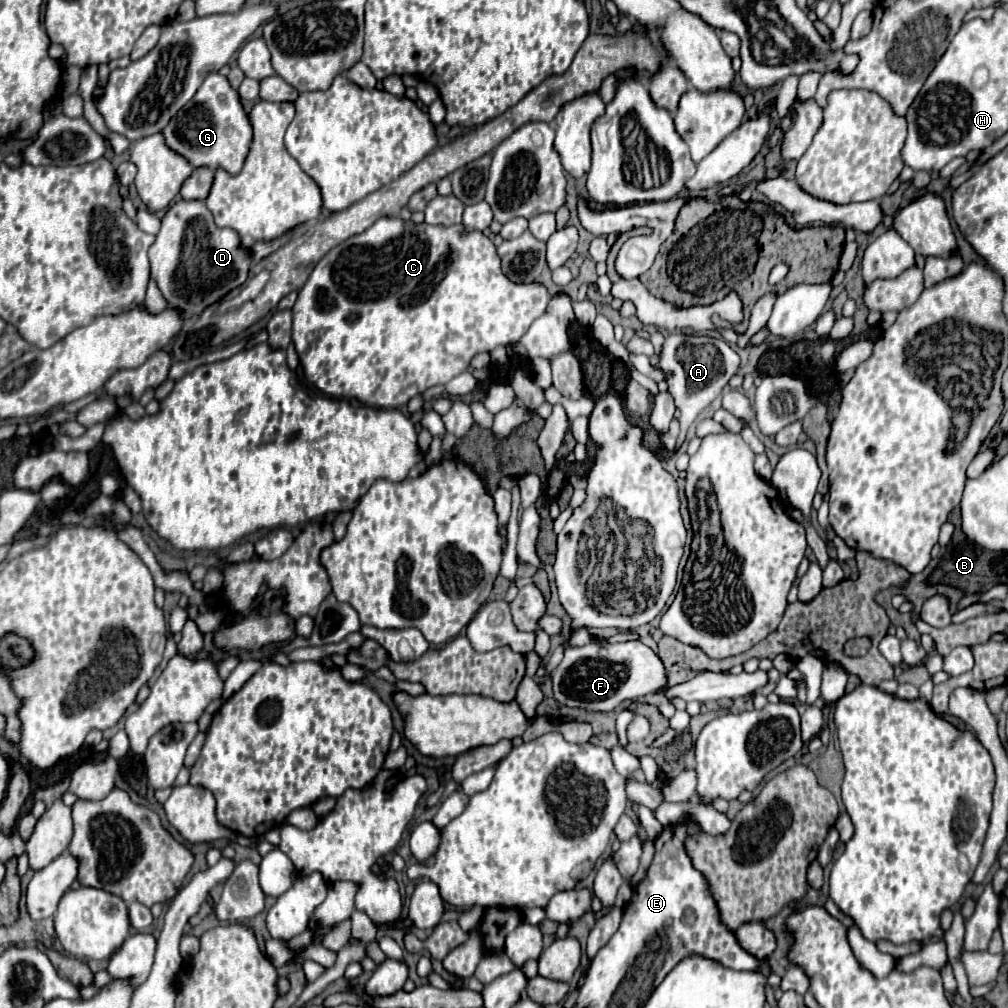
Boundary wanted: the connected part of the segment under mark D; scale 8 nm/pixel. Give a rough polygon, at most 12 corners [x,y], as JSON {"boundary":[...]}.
{"boundary":[[202,200],[176,202],[152,278],[184,320],[242,286],[252,252]]}

